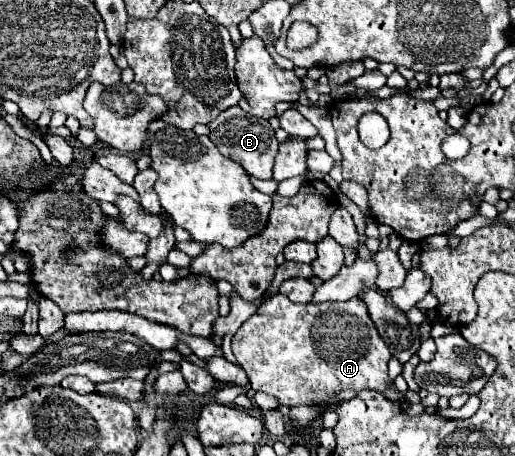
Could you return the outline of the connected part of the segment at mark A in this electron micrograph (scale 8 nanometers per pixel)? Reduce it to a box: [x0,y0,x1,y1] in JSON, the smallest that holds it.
[231,293,401,405]

